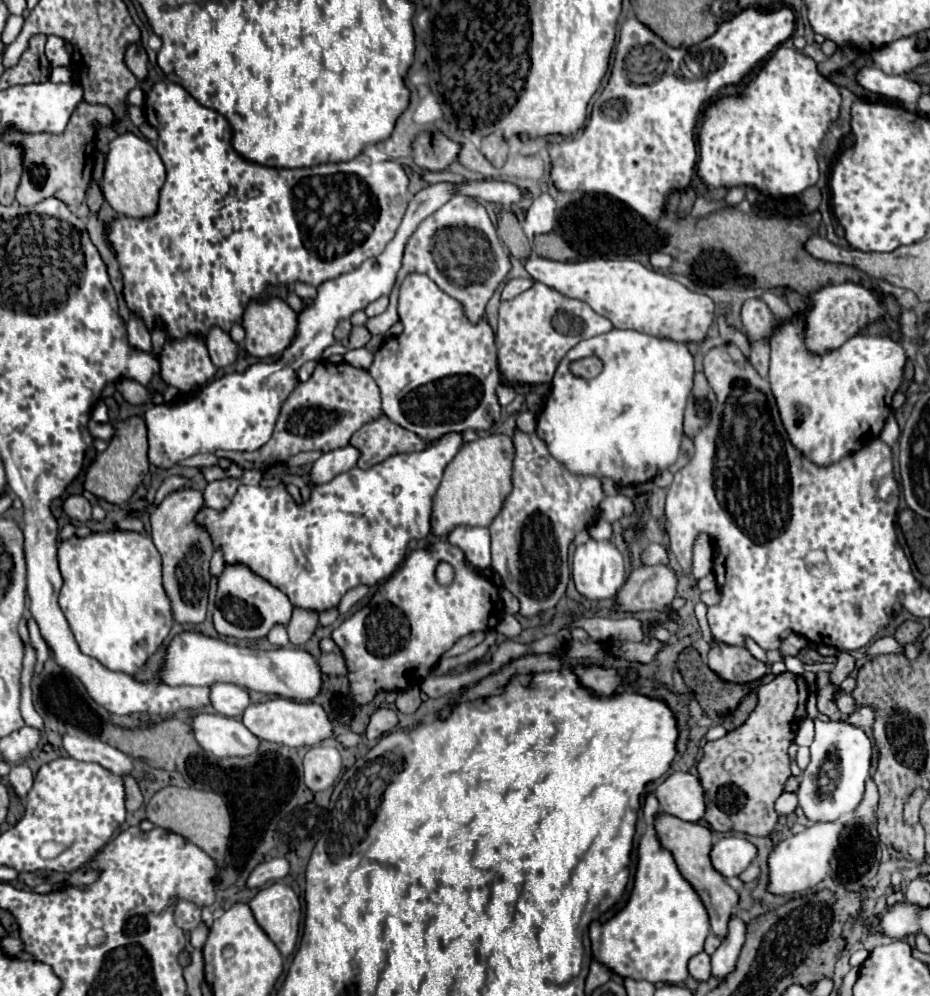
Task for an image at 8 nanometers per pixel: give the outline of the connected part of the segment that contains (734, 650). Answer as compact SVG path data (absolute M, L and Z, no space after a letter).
M720 642L712 646L706 666L716 672L720 680L732 684L750 684L766 674L766 664L756 660L746 648L726 646Z

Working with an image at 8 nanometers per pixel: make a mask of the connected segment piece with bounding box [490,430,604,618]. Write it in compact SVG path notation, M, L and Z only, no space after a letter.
M516 430L514 434L516 458L514 458L514 488L504 502L502 512L494 518L490 526L492 538L492 570L502 576L504 588L508 588L520 600L520 616L530 618L544 610L550 610L566 592L570 578L568 566L568 546L574 536L586 530L598 516L598 504L604 498L602 482L596 476L576 476L570 474L554 456L548 452L546 444L536 434L524 434Z

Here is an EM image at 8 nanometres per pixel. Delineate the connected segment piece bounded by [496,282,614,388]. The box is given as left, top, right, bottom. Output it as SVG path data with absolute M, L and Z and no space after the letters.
M534 282L534 286L526 292L500 304L496 328L500 380L512 388L548 384L556 372L556 366L574 344L584 338L606 334L612 328L612 322L596 314L588 304L562 296L556 290Z

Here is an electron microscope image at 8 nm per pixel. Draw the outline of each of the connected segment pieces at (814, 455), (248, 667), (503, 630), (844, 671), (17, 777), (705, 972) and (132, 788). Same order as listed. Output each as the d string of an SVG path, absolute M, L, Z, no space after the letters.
M788 320L770 338L770 372L768 382L776 398L780 420L786 428L790 442L814 464L828 466L864 448L868 442L880 436L882 426L890 414L892 394L902 382L902 370L906 364L906 352L888 336L854 336L842 348L824 356L810 354L804 346L804 324L800 320Z
M184 630L170 640L164 652L164 662L156 670L156 676L168 686L212 686L216 682L232 682L246 690L278 694L282 698L300 702L314 700L322 686L322 672L316 664L316 658L304 650L250 650L192 630Z
M505 614L495 628L497 633L505 635L509 639L515 638L522 632L522 626L518 619L511 614Z
M844 650L836 652L836 666L830 670L830 684L838 686L852 670L854 670L854 658Z
M16 766L16 768L12 768L10 774L8 774L8 780L10 780L16 796L24 802L26 800L26 794L32 788L32 780L34 780L30 768L28 766Z
M700 952L700 954L692 956L690 962L688 962L688 970L690 970L692 978L708 980L710 978L710 956L706 952Z
M124 776L124 792L126 792L126 808L136 810L142 806L142 794L136 786L136 780L132 776Z

